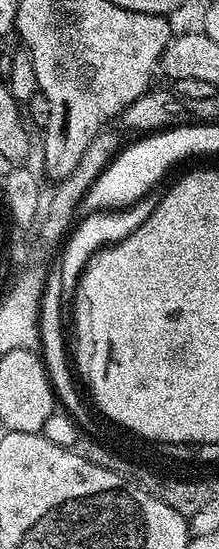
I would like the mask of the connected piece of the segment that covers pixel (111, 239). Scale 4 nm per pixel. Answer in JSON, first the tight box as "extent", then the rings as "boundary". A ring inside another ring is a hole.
{"extent":[60,189,166,341],"boundary":[[[154,189],[149,194],[143,196],[138,202],[131,204],[129,207],[121,210],[96,211],[85,216],[86,220],[82,224],[73,228],[72,234],[65,240],[66,252],[60,258],[60,264],[63,269],[63,284],[61,286],[60,298],[60,325],[63,327],[63,337],[66,341],[74,338],[74,298],[78,288],[78,279],[85,271],[90,258],[94,256],[103,247],[116,245],[124,237],[132,237],[152,213],[156,213],[156,207],[161,206],[164,201],[166,191]]]}

